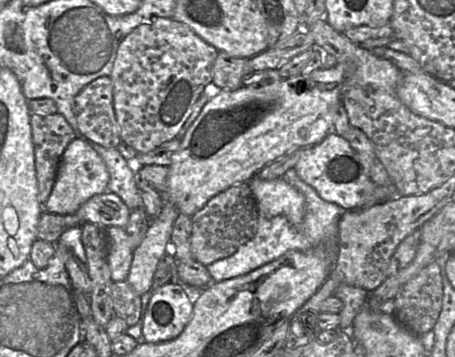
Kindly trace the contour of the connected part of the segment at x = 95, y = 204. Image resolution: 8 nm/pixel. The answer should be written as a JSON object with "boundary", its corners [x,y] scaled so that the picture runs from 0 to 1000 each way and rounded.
{"boundary":[[[235,532],[198,555],[163,599],[182,625],[211,627],[222,636],[275,639],[286,611],[286,594],[259,546]]]}

